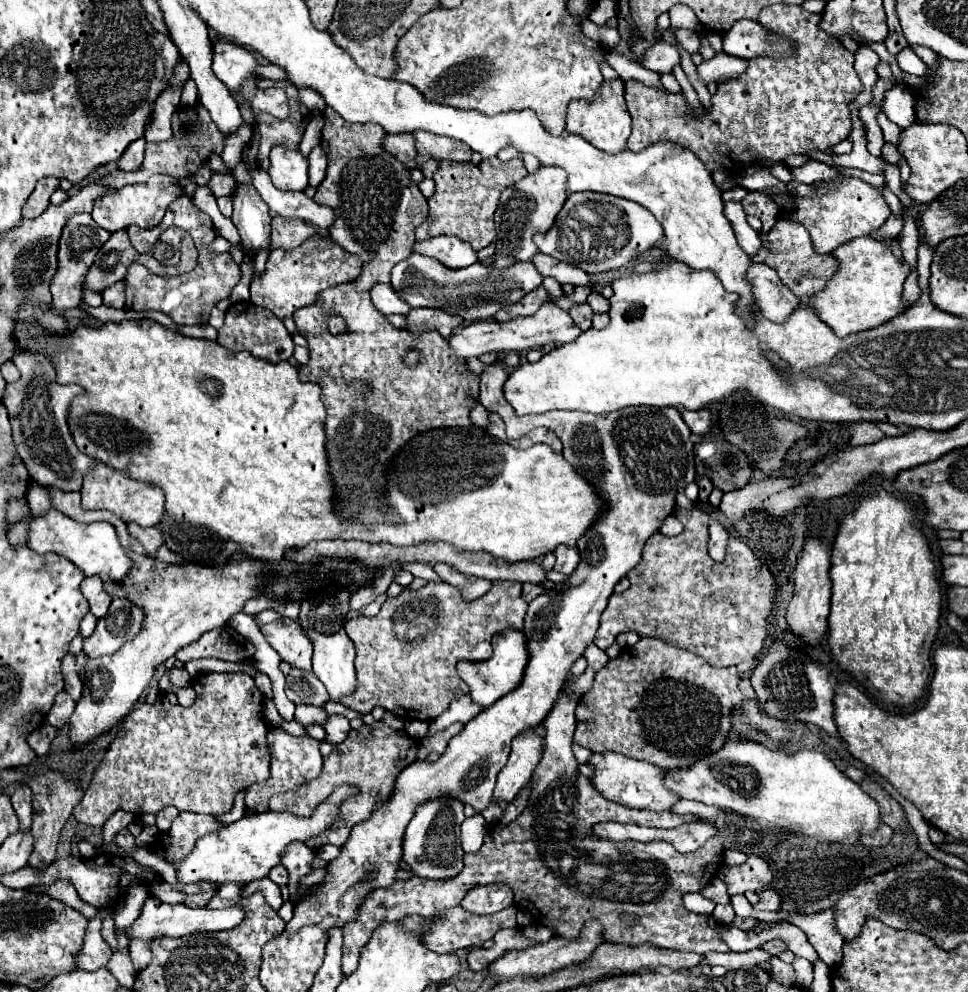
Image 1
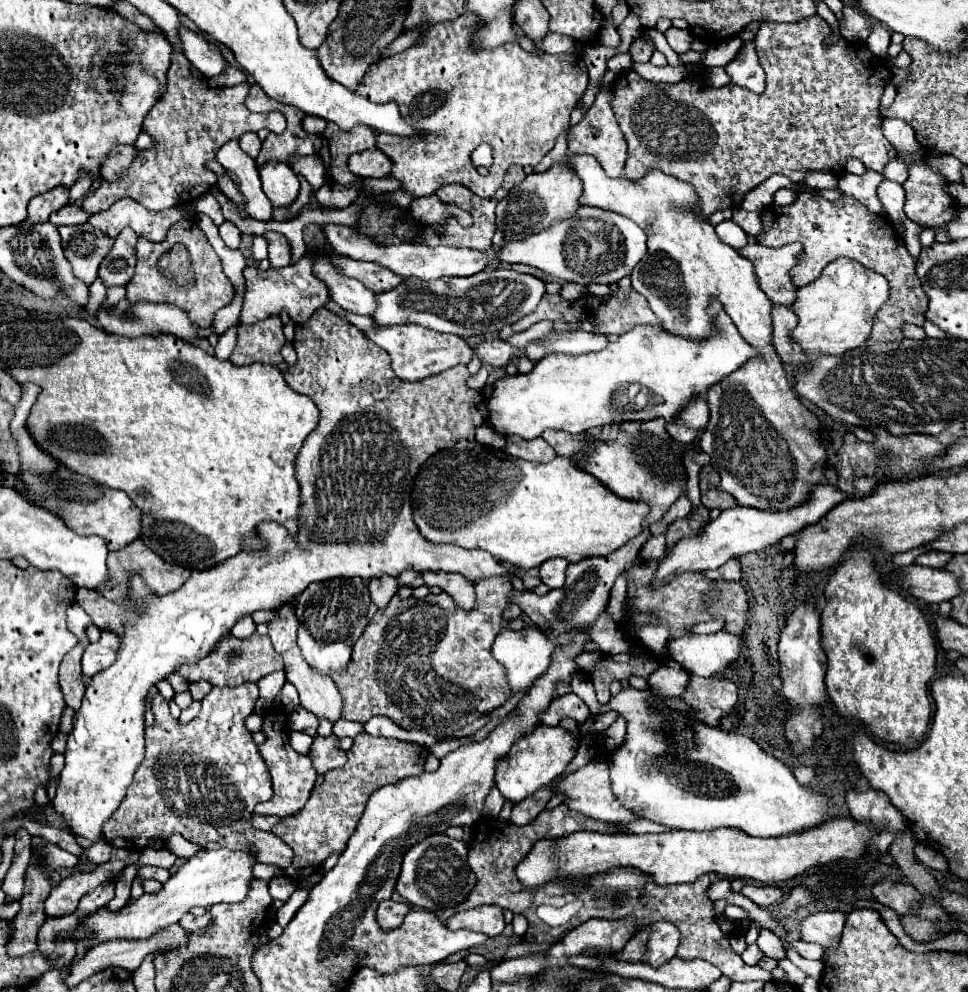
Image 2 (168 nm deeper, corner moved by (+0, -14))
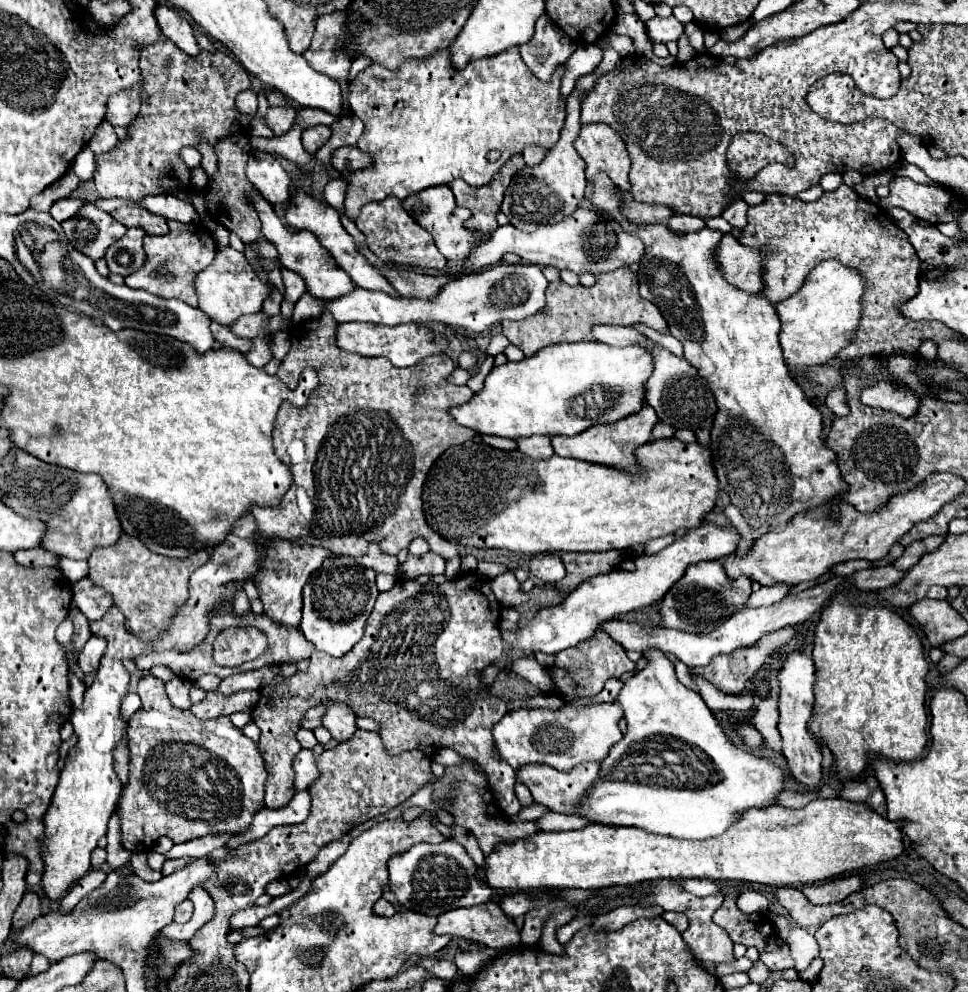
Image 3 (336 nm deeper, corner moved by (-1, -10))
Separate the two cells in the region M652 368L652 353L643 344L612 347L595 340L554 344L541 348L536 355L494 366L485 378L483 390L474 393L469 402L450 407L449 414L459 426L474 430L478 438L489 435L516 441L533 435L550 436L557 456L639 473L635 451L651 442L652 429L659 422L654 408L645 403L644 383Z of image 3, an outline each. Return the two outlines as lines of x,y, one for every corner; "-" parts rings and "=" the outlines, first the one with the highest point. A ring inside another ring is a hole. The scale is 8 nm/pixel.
595,340
554,344
541,348
536,355
494,366
485,378
483,390
474,393
469,402
450,407
449,414
459,426
474,430
478,438
489,435
516,441
533,435
574,436
590,426
610,424
640,411
645,404
644,383
652,368
652,353
643,344
612,347
=
650,404
642,405
640,411
635,414
629,414
624,418
610,424
597,424
586,428
578,435
561,436
554,435
551,437
551,443
554,453
560,457
569,457
585,462
594,462
606,466
615,467
622,471
639,473
635,451
638,446
651,442
651,434
654,424
659,422
658,415

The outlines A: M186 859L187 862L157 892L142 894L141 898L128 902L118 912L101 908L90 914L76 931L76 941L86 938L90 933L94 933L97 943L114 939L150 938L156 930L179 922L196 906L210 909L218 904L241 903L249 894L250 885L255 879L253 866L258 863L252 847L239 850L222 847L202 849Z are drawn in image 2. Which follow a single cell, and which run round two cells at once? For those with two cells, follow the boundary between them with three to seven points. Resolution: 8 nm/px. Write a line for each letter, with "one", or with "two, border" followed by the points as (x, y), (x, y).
A: one

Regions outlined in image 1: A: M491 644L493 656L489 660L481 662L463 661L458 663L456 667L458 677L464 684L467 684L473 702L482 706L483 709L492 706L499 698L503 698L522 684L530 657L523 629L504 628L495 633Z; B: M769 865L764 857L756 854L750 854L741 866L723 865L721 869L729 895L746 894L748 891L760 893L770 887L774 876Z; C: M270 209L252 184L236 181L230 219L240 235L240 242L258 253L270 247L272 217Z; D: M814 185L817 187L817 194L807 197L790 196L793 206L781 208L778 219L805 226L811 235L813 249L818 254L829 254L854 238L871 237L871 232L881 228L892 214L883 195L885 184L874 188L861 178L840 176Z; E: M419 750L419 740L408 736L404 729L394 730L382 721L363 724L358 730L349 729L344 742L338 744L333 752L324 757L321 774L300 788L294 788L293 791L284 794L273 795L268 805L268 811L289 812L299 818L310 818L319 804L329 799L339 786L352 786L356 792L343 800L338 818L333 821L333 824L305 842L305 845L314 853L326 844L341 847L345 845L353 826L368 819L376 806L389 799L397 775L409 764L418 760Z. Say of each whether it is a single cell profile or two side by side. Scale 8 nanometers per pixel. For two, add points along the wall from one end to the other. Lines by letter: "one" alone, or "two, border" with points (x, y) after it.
A: one
B: one
C: one
D: one
E: one

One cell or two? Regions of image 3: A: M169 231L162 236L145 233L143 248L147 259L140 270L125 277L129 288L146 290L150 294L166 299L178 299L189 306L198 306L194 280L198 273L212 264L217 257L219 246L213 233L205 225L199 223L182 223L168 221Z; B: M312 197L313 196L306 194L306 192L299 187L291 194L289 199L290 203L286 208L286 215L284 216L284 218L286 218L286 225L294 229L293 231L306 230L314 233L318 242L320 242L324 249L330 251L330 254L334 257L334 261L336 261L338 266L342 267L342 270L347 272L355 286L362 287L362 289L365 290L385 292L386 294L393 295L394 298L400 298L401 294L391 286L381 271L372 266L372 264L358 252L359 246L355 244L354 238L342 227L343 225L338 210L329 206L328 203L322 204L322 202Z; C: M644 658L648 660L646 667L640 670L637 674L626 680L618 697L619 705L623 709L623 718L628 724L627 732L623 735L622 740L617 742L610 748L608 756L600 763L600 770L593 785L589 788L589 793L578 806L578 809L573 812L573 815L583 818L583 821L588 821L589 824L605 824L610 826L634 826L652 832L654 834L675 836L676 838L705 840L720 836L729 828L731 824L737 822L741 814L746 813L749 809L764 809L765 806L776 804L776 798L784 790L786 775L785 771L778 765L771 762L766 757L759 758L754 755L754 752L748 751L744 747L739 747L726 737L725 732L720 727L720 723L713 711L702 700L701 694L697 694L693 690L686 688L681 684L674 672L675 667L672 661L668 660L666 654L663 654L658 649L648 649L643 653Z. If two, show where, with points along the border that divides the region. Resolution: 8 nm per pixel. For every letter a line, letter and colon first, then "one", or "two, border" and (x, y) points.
A: one
B: one
C: one

